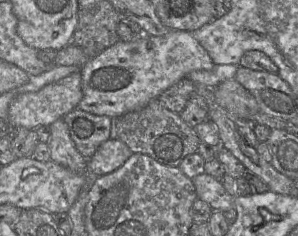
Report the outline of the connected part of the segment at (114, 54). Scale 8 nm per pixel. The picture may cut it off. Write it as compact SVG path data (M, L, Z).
M171 30L163 36L143 34L130 42L118 40L80 68L83 98L77 108L118 118L146 106L189 73L209 70L214 65L209 53L190 31Z

